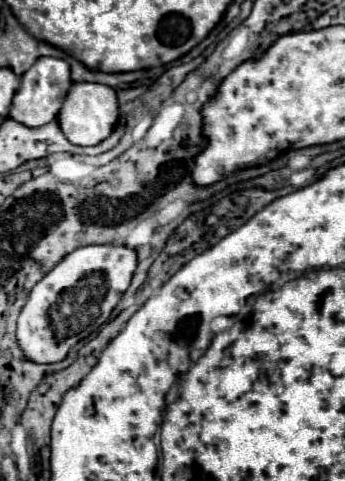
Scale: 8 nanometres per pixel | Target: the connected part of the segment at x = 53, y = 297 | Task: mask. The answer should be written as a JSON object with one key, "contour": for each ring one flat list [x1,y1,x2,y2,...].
{"contour":[[84,246,70,252,30,292,18,316,16,340,24,356,36,364,54,364,104,322,130,286,136,270,136,252,126,246]]}

